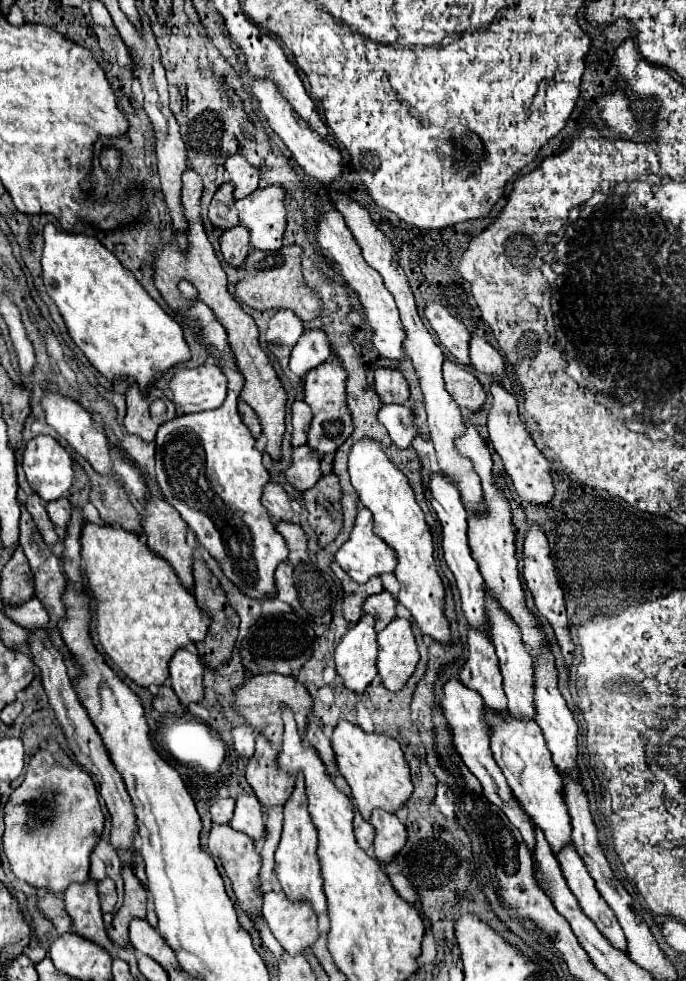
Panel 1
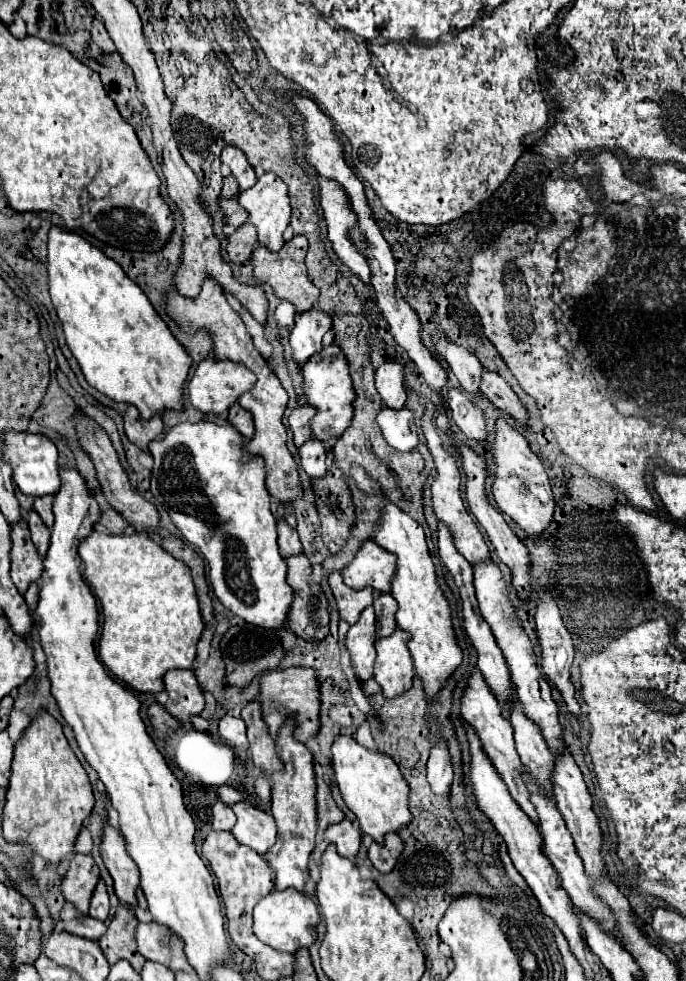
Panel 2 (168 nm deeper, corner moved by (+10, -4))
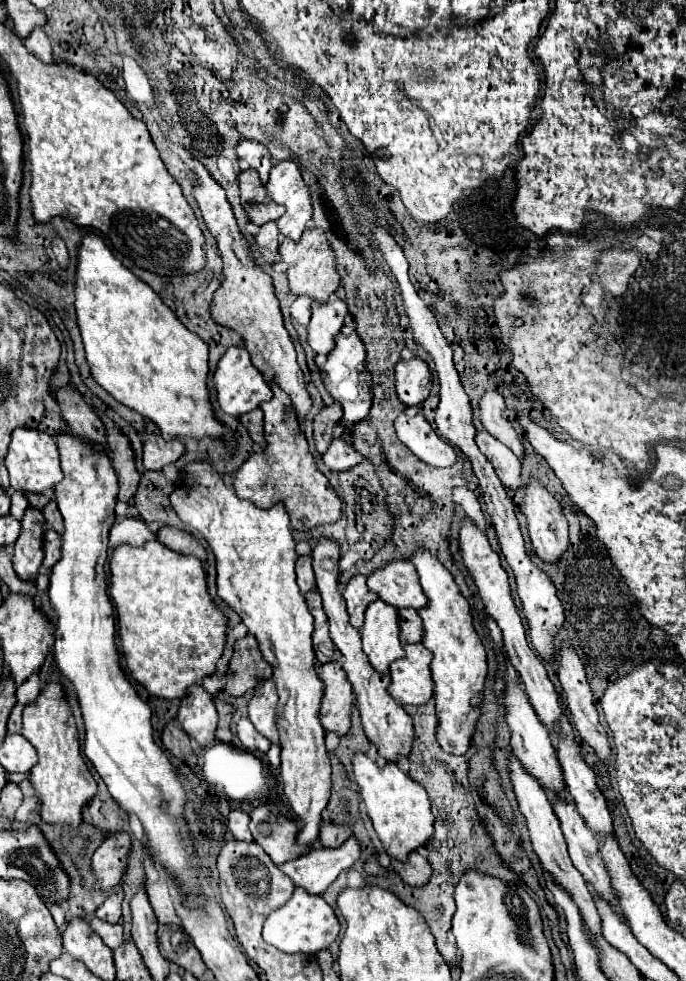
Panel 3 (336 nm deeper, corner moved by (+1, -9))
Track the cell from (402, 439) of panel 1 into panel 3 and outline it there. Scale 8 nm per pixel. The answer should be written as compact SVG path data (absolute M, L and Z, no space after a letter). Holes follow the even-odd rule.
M401 412L395 420L395 428L399 440L429 466L445 468L455 462L457 454L453 446L449 446L445 440L437 436L437 432L423 418L423 414L409 416L407 412Z

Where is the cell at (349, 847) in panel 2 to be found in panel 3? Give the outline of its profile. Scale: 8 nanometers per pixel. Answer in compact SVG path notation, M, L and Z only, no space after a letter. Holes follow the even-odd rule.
M349 836L337 848L313 848L307 854L279 866L295 886L305 888L311 894L321 894L325 888L345 870L349 870L361 858L361 846L355 836Z

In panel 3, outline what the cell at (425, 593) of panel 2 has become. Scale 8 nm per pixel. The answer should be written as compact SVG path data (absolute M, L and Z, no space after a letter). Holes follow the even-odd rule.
M415 546L409 558L417 572L419 584L429 598L427 606L419 610L423 620L423 646L433 652L431 674L435 684L435 706L437 706L437 742L439 746L455 756L461 756L469 748L475 722L479 718L479 704L483 700L483 682L487 676L487 654L473 628L469 602L459 592L449 570L427 550L427 546Z

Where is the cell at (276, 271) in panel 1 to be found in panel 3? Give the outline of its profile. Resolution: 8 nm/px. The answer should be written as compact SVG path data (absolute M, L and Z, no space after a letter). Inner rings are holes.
M305 230L299 242L293 242L285 238L279 246L281 260L289 266L287 278L289 278L289 290L293 296L309 296L315 302L327 302L329 296L339 286L339 274L335 274L335 256L331 246L327 246L327 238L323 230Z

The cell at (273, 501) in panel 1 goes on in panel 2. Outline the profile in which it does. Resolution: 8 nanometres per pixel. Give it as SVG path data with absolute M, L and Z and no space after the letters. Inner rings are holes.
M278 515L278 545L280 545L280 555L284 559L302 553L302 543L298 539L298 533L290 529L284 521L284 517Z

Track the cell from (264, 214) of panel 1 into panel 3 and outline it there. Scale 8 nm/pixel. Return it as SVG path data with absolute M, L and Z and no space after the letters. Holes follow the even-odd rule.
M279 162L271 168L269 182L265 184L271 202L285 208L285 214L277 220L281 236L299 240L307 220L311 218L311 204L307 186L293 162Z

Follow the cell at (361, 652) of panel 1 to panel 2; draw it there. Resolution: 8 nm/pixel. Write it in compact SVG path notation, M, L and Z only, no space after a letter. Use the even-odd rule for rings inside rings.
M370 605L360 613L358 623L354 623L348 629L348 635L344 641L350 653L352 669L360 681L368 681L372 677L372 665L376 659L376 649L374 649L376 639L378 639L376 615L374 615L374 607Z

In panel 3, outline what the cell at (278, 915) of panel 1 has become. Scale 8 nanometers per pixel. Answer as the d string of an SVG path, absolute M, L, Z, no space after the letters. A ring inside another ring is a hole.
M295 888L293 896L281 906L275 908L263 926L263 938L279 948L281 952L289 952L289 954L317 954L319 950L329 948L331 942L335 942L335 938L339 936L339 920L333 912L333 908L321 898L321 896L313 896L303 888Z

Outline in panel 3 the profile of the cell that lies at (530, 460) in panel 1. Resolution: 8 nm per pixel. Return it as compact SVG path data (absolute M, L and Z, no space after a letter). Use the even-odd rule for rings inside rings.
M529 478L527 484L523 486L523 496L517 504L517 510L525 516L527 520L527 530L529 530L529 538L533 542L535 554L545 560L545 562L557 562L559 556L565 552L567 544L569 544L569 536L567 536L567 518L561 512L559 502L551 496L551 492L535 478Z

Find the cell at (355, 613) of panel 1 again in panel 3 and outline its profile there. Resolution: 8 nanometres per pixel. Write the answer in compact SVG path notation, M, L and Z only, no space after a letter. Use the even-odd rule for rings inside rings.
M353 576L343 592L343 598L347 602L347 612L351 616L351 624L361 630L363 628L363 620L365 620L365 610L371 602L375 602L379 596L377 594L371 594L367 590L367 584L365 584L365 576Z

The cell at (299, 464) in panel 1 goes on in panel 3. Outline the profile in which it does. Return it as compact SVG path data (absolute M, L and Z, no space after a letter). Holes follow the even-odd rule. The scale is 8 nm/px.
M335 438L331 440L327 452L323 454L323 462L329 470L333 472L343 472L343 470L349 470L351 466L355 466L357 462L361 462L363 456L357 454L353 450L351 444L347 444L343 438Z

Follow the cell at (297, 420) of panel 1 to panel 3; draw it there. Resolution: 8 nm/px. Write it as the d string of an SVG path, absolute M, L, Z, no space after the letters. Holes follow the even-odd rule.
M335 402L331 406L325 406L315 418L313 418L313 438L315 438L315 448L319 454L325 454L329 442L333 440L333 428L337 426L339 418L343 416L341 406Z

